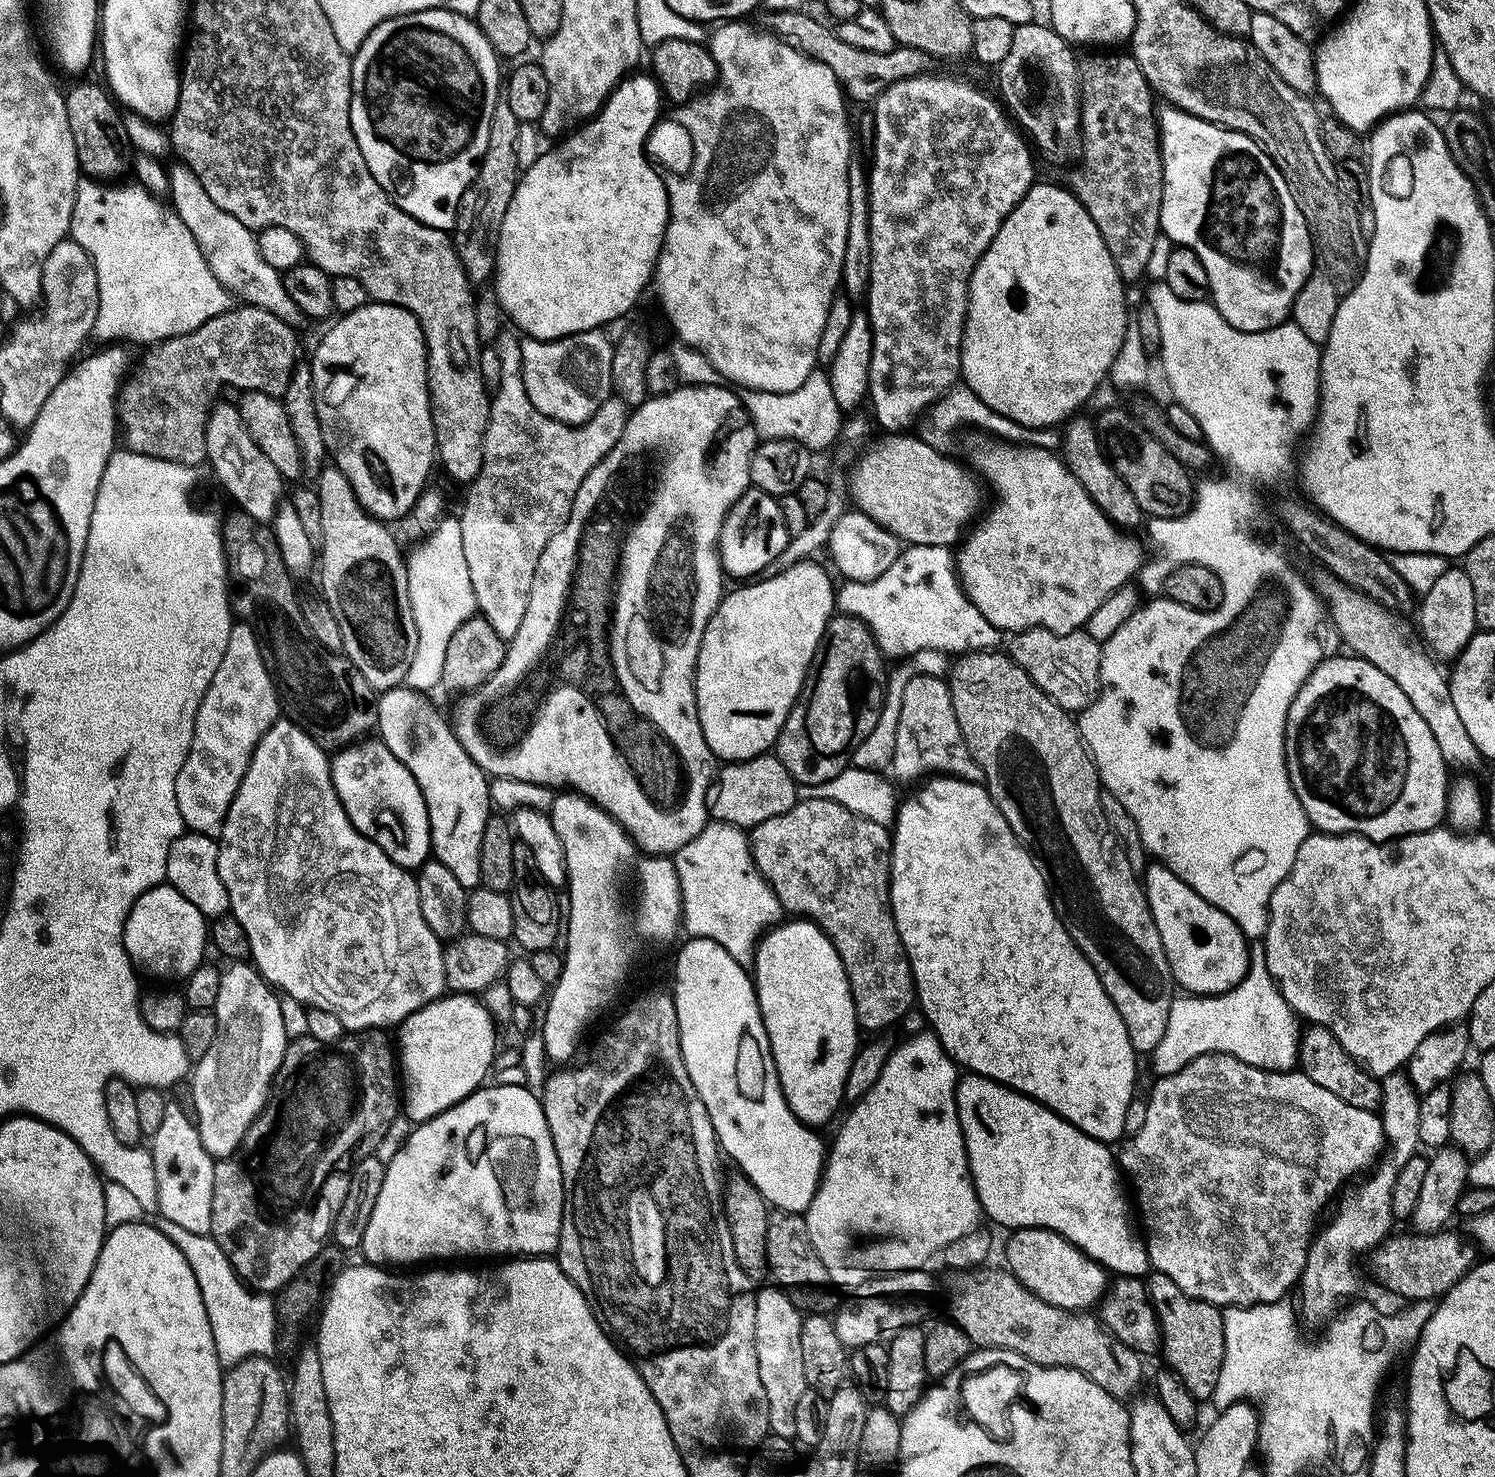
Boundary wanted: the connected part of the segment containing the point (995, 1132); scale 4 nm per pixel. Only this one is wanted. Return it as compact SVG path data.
M965 1075L960 1084L956 1087L956 1105L958 1106L958 1118L962 1122L962 1134L966 1142L968 1151L968 1165L972 1171L972 1181L976 1187L976 1193L980 1199L980 1207L983 1215L988 1216L996 1224L1001 1224L1007 1230L1019 1230L1022 1228L1048 1228L1052 1232L1057 1232L1064 1236L1074 1246L1078 1246L1092 1260L1097 1260L1109 1273L1121 1276L1135 1276L1144 1278L1149 1275L1150 1265L1148 1262L1148 1246L1143 1239L1136 1237L1136 1232L1132 1229L1132 1216L1128 1213L1128 1200L1124 1197L1124 1192L1120 1189L1122 1172L1118 1167L1117 1157L1112 1156L1113 1149L1109 1145L1103 1144L1100 1140L1090 1138L1082 1130L1075 1128L1070 1122L1066 1122L1058 1114L1054 1114L1045 1104L1040 1104L1032 1100L1029 1096L1023 1096L1020 1092L1015 1092L1004 1084L994 1082L985 1076Z

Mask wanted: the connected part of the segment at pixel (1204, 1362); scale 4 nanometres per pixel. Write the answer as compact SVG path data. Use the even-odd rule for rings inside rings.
M1152 1274L1146 1283L1160 1323L1162 1357L1168 1363L1165 1365L1186 1382L1186 1390L1190 1390L1198 1402L1211 1401L1218 1390L1218 1378L1222 1378L1226 1358L1224 1312L1204 1300L1190 1298L1182 1286L1175 1284L1174 1278Z

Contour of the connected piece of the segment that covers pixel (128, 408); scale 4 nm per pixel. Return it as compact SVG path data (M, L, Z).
M233 306L228 311L223 312L220 316L215 316L210 322L206 322L198 330L194 330L185 336L175 336L172 340L163 341L155 346L149 347L148 352L140 360L140 365L131 369L130 375L123 381L120 390L120 399L118 401L118 424L122 429L122 440L124 440L131 451L137 452L140 456L149 456L155 460L165 460L171 464L180 464L183 468L201 467L208 458L208 418L210 409L217 403L219 394L223 388L237 388L237 393L261 392L262 394L270 394L277 398L283 398L290 390L290 384L296 374L296 369L301 367L300 360L300 340L296 337L297 329L281 318L275 317L274 314L268 313L266 310L249 307L249 306Z

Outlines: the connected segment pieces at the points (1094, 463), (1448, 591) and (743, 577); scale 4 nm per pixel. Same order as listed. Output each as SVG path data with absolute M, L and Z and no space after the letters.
M1084 414L1077 415L1075 418L1067 421L1064 432L1064 452L1062 459L1068 465L1068 471L1082 482L1086 494L1094 498L1094 502L1110 518L1112 523L1121 530L1136 530L1140 523L1145 523L1146 517L1142 509L1138 506L1138 498L1130 494L1130 486L1122 482L1118 470L1112 464L1111 459L1106 455L1105 445L1102 443L1102 437L1097 421L1087 420Z
M1449 567L1446 574L1437 581L1429 594L1421 599L1420 626L1429 651L1439 660L1454 662L1468 648L1470 641L1479 631L1477 622L1477 598L1474 597L1474 584L1467 569Z
M751 487L730 510L720 535L720 566L729 577L737 576L740 582L748 582L767 573L775 560L784 556L790 537L786 520L782 518L779 499L762 490Z

